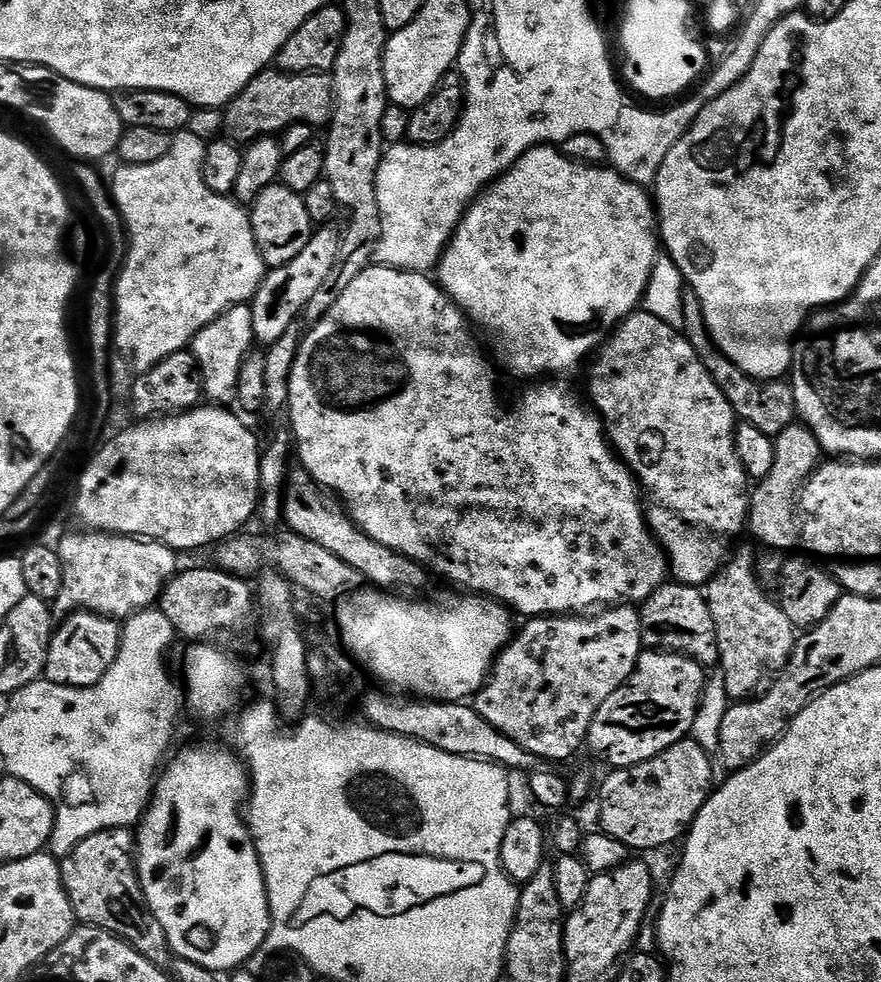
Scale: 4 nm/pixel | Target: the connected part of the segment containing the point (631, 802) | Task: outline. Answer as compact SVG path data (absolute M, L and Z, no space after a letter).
M685 738L646 762L632 768L609 771L609 776L600 788L599 827L610 838L618 838L618 842L622 842L630 850L636 851L637 848L640 852L648 852L651 848L664 848L676 839L679 841L713 791L712 764L713 757L708 756L696 740Z

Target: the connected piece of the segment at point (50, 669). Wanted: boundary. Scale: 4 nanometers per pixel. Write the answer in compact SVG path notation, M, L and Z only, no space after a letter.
M73 612L71 616L63 621L64 624L55 629L52 634L52 641L48 647L48 661L44 667L44 676L49 684L61 684L71 688L89 688L99 682L114 666L120 649L120 638L122 635L121 621L106 616L96 616L92 612Z

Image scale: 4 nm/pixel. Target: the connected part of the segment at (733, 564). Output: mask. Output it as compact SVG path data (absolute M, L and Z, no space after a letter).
M738 548L706 585L710 615L714 617L714 626L718 630L718 668L726 678L726 694L732 702L765 696L788 665L798 639L797 629L792 627L790 618L786 618L779 603L773 597L771 600L760 585L762 576L758 571L758 556L748 548Z

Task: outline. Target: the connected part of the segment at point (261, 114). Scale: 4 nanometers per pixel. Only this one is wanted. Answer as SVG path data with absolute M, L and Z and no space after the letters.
M259 72L223 109L223 135L233 142L251 142L259 136L276 136L289 124L327 125L332 119L336 95L331 75L322 72Z

